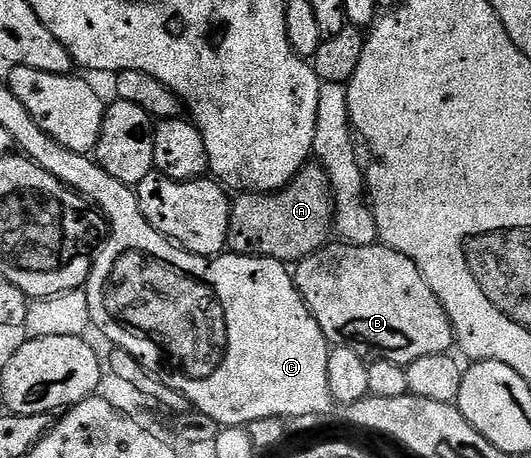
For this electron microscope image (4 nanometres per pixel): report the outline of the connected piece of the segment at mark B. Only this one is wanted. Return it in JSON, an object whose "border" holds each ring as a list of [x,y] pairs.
{"border":[[[333,241],[322,247],[321,250],[316,251],[313,255],[308,255],[305,259],[302,259],[300,263],[296,264],[295,278],[297,281],[297,288],[303,297],[303,301],[307,305],[307,309],[313,314],[315,321],[319,325],[319,329],[323,329],[326,339],[329,340],[333,347],[355,349],[355,353],[359,353],[366,359],[366,361],[386,359],[392,363],[407,365],[411,361],[419,361],[419,357],[444,355],[454,346],[453,326],[447,317],[447,313],[443,309],[443,305],[439,301],[439,297],[435,297],[431,285],[427,285],[427,281],[419,273],[419,269],[415,265],[415,261],[411,261],[403,253],[399,253],[395,249],[391,249],[384,245],[371,244],[356,247],[356,245],[351,243]]]}

